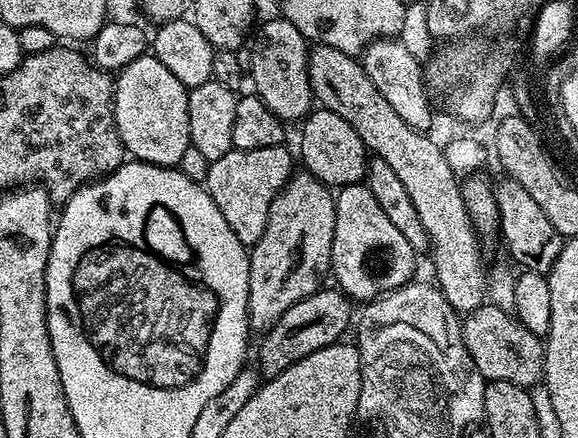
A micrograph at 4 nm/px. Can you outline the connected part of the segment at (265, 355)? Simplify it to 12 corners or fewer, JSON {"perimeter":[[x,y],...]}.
{"perimeter":[[321,287],[263,333],[265,377],[337,343],[354,320],[343,291]]}

